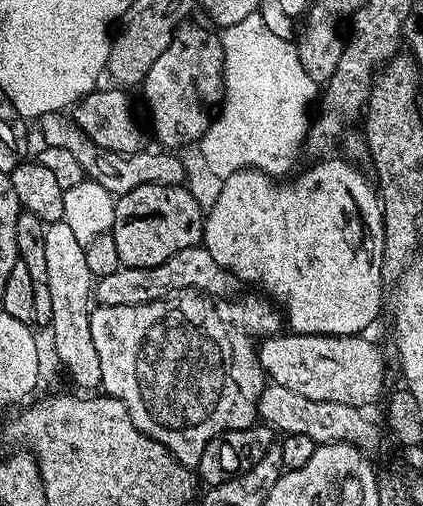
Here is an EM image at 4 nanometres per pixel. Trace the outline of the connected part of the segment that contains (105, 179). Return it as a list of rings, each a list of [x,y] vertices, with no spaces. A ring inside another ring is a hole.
[[[69,112],[45,113],[40,119],[40,125],[42,125],[44,139],[42,141],[46,145],[64,147],[65,150],[70,151],[74,159],[80,163],[85,176],[91,181],[100,183],[100,187],[104,187],[104,191],[109,193],[121,195],[141,185],[181,185],[187,180],[186,169],[182,166],[178,155],[173,152],[145,153],[145,151],[139,151],[129,156],[125,153],[115,153],[114,150],[105,149],[91,141],[85,131],[74,122]]]

